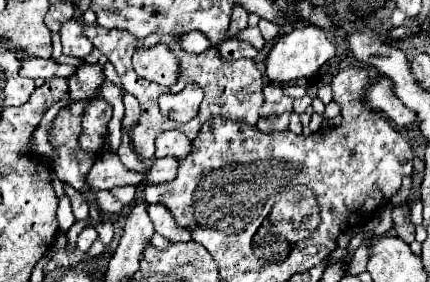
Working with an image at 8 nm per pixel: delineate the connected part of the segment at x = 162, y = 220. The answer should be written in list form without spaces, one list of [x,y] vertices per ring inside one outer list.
[[[150,205],[148,213],[150,213],[150,219],[152,219],[156,231],[164,239],[168,239],[168,241],[190,241],[192,239],[190,231],[186,231],[180,225],[176,225],[172,213],[164,205]]]

